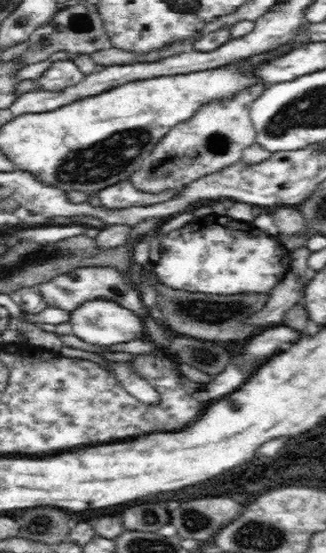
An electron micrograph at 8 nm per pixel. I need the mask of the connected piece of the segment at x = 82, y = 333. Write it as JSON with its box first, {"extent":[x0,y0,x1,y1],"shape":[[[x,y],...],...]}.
{"extent":[68,299,147,347],"shape":[[[94,299],[93,302],[82,303],[78,309],[70,313],[68,322],[72,326],[72,334],[86,343],[100,347],[110,347],[118,343],[128,344],[128,341],[146,337],[147,333],[145,324],[133,311],[106,299]]]}

